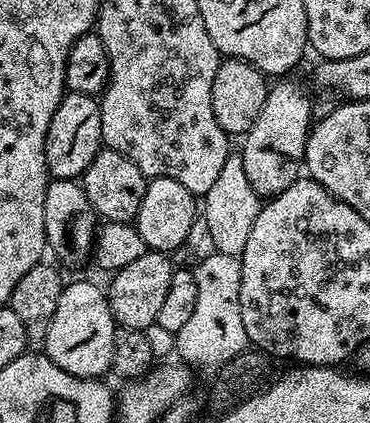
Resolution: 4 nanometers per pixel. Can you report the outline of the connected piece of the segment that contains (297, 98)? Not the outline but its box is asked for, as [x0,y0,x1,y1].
[241,80,313,199]

